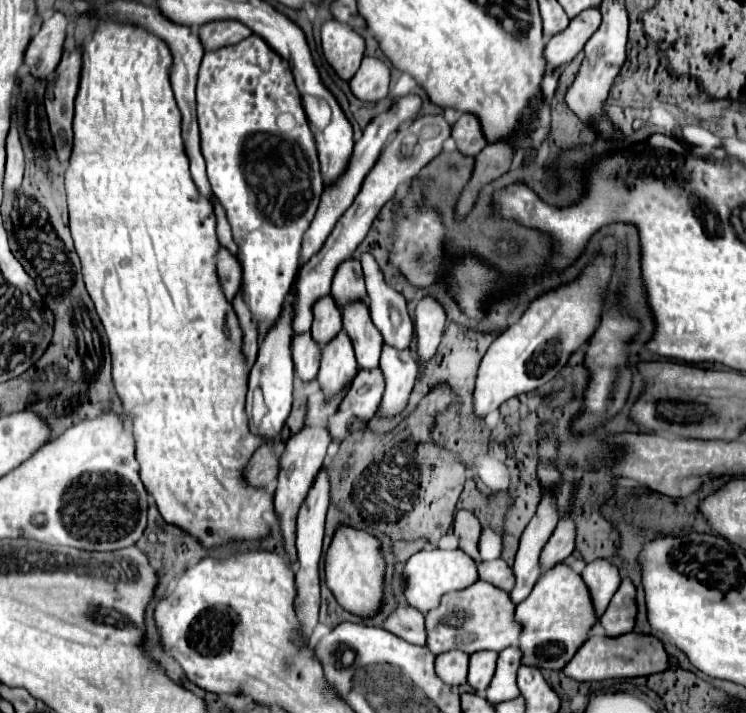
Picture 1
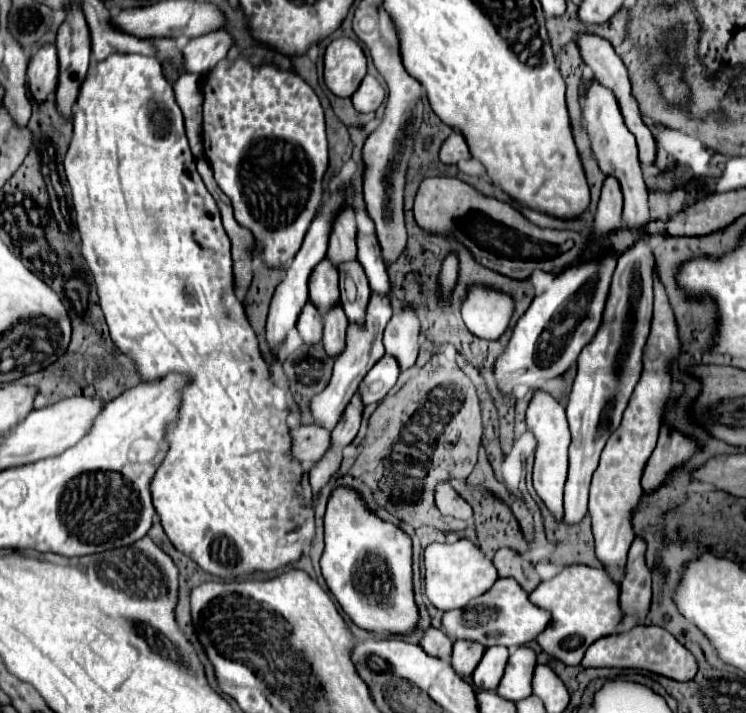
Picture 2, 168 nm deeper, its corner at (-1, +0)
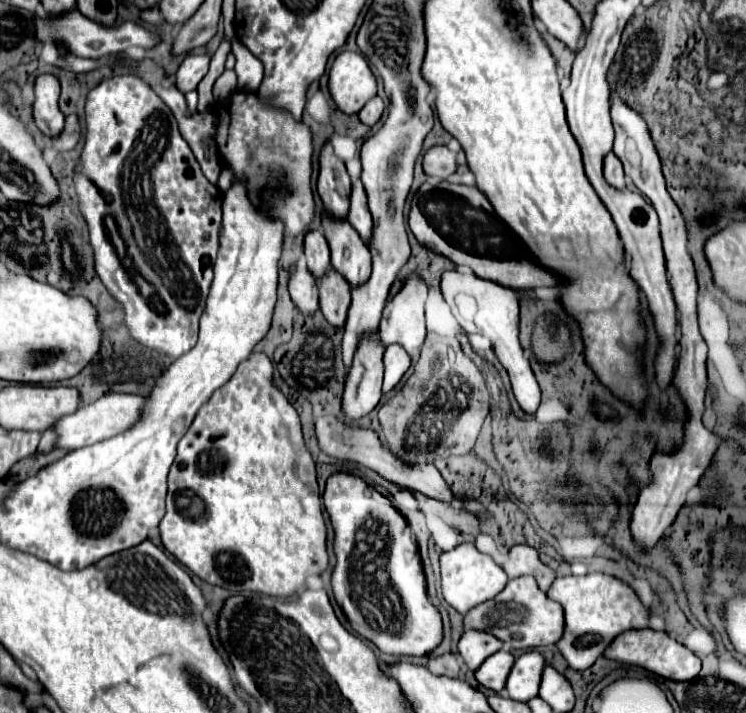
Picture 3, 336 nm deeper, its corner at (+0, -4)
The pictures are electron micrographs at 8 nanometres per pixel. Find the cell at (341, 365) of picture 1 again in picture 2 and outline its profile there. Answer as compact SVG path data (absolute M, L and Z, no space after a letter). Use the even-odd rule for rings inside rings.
M338 306L334 314L326 314L322 346L330 358L336 358L346 348L346 330L348 330L348 322L346 322L346 314L342 314L342 306Z

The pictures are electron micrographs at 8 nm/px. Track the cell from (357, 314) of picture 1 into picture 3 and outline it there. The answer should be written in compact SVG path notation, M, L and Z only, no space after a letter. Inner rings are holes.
M323 214L323 230L331 248L331 266L339 270L351 286L365 282L371 270L371 254L349 220L345 222Z

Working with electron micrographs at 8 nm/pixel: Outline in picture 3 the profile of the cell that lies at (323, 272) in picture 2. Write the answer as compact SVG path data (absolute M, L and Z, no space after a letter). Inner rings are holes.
M311 230L305 234L305 258L307 258L307 268L315 274L317 280L321 280L331 262L329 262L327 240L319 230Z

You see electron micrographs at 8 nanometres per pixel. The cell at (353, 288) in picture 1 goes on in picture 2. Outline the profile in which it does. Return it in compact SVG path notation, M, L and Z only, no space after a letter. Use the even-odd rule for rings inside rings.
M350 204L346 206L346 210L342 210L338 220L334 220L334 230L330 232L326 258L334 266L356 260L356 220Z

